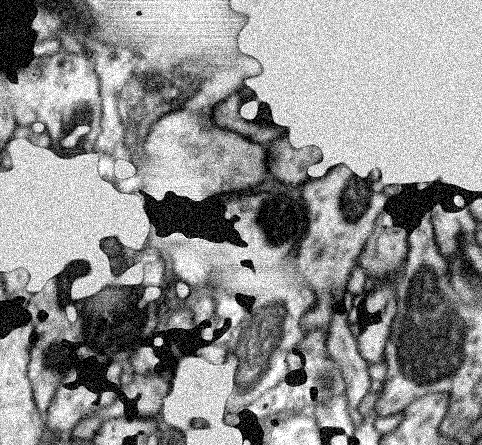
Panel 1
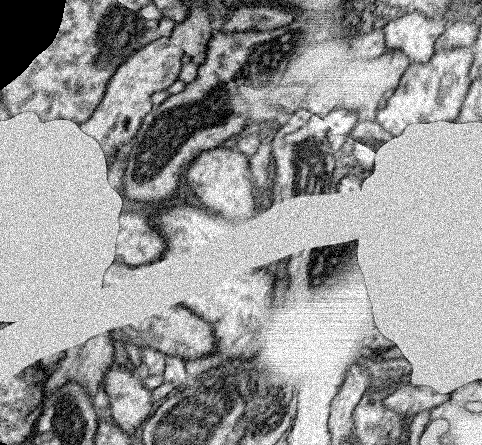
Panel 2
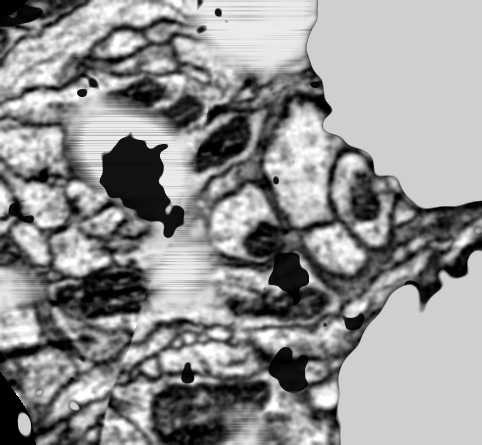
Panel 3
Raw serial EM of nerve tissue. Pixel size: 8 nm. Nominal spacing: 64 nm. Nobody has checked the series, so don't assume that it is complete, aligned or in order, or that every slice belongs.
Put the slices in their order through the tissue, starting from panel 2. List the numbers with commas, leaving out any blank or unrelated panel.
2, 3, 1

